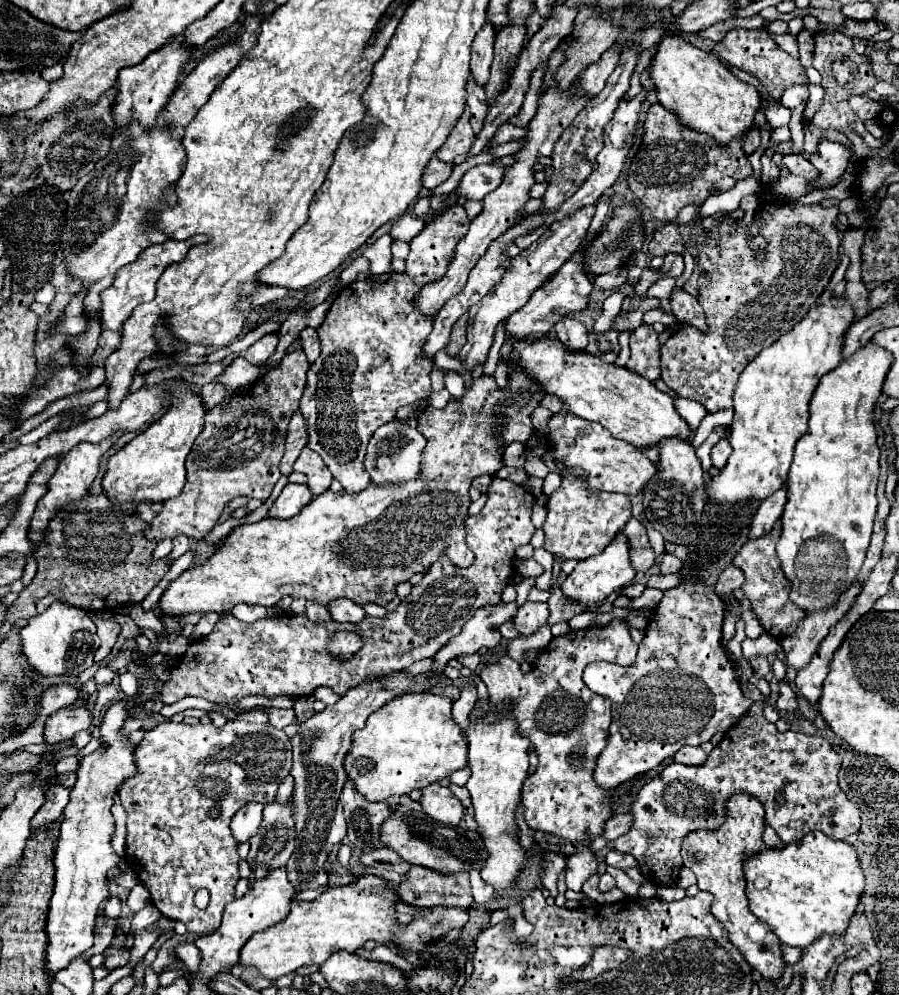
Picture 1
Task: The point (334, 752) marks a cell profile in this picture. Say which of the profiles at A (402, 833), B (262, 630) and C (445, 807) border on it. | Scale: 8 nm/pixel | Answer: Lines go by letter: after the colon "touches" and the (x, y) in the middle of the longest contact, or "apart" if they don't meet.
A: apart
B: touches (373, 677)
C: apart

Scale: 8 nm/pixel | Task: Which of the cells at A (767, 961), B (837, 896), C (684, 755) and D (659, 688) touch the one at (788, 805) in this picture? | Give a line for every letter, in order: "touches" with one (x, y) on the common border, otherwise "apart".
A: touches (723, 818)
B: touches (814, 830)
C: touches (691, 765)
D: touches (747, 710)

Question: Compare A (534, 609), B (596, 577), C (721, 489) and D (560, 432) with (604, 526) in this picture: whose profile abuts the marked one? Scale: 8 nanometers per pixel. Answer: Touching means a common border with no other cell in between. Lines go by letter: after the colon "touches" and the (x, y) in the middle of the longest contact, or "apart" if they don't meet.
A: apart
B: touches (603, 548)
C: apart
D: touches (596, 492)

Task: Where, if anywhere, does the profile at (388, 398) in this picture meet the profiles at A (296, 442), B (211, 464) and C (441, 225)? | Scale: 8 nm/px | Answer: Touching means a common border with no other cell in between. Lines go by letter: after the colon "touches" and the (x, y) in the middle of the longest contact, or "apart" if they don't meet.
A: touches (306, 425)
B: touches (304, 387)
C: touches (412, 280)

